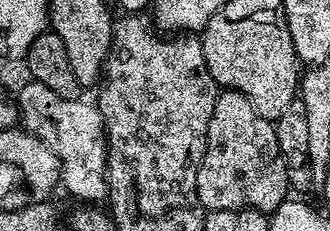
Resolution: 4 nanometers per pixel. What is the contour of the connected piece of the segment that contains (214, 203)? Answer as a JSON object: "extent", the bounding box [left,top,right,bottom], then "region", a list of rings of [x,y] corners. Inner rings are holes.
{"extent":[197,91,290,214],"region":[[[222,91],[207,126],[207,146],[197,167],[197,197],[202,208],[210,212],[254,208],[272,214],[290,192],[274,121],[259,115],[243,93]]]}

